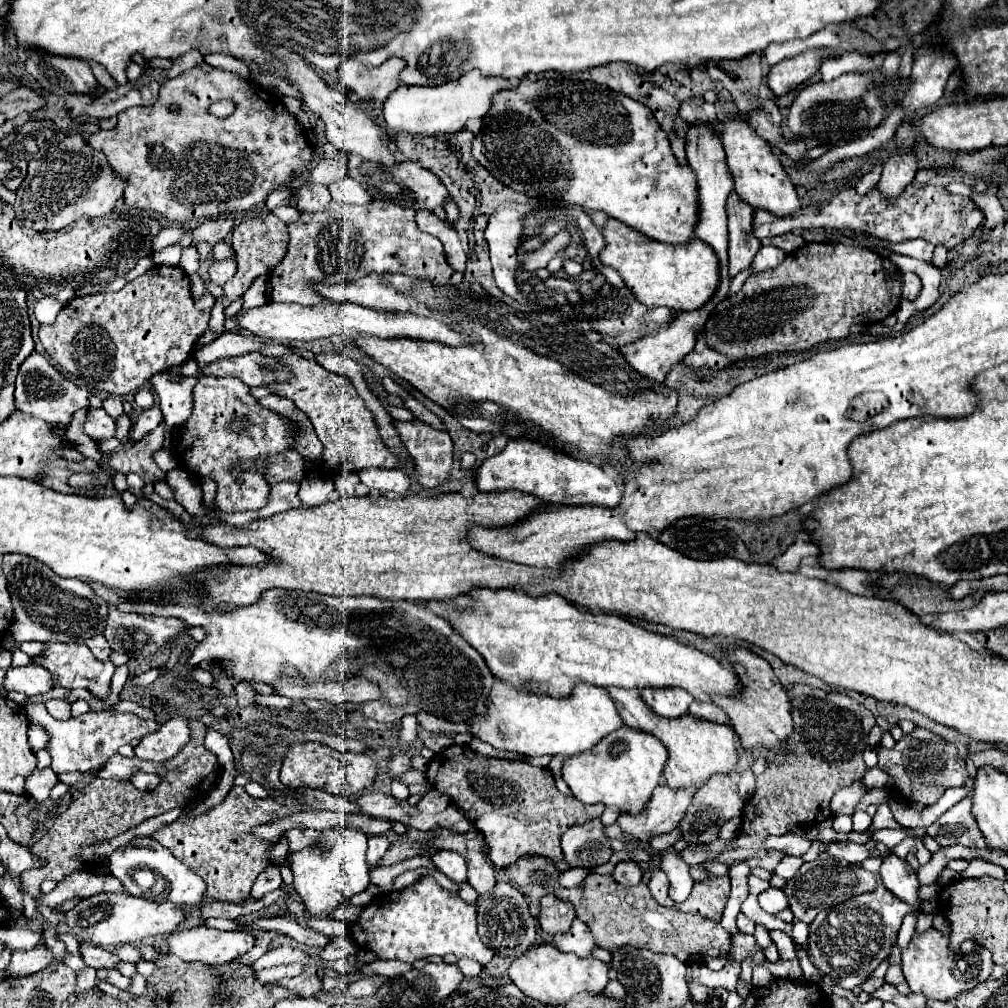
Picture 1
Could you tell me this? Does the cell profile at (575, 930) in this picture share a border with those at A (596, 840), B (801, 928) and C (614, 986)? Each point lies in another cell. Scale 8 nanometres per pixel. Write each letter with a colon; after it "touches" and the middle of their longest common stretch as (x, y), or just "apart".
A: apart
B: apart
C: apart

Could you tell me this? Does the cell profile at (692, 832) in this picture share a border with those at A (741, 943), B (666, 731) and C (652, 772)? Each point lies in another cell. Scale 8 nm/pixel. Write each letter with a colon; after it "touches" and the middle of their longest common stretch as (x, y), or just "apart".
A: apart
B: touches (715, 774)
C: apart

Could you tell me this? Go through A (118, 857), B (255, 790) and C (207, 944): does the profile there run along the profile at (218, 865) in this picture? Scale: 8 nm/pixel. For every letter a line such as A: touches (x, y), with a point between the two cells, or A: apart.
A: touches (182, 863)
B: touches (256, 797)
C: apart

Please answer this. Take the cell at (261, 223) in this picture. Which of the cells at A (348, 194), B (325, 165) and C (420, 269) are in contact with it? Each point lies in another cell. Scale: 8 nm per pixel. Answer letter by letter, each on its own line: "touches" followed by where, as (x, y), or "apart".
A: apart
B: apart
C: touches (285, 249)

